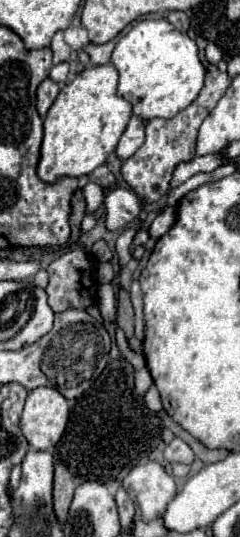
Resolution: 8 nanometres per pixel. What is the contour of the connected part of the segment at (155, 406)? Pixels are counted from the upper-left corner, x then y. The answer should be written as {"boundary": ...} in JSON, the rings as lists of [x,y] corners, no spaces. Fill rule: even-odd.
{"boundary":[[[154,386],[148,390],[148,394],[144,396],[144,400],[146,400],[146,406],[148,406],[152,412],[160,412],[160,410],[162,410],[162,402],[160,402],[158,390],[156,390]]]}

